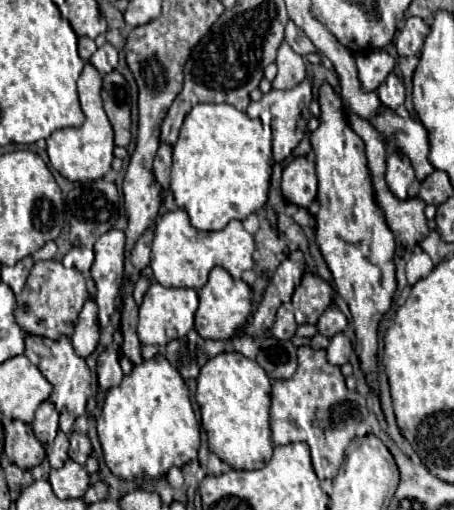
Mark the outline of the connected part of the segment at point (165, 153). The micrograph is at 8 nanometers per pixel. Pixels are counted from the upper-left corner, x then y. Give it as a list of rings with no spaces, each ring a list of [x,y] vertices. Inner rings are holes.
[[[161,144],[153,162],[153,174],[163,188],[163,200],[169,194],[169,170],[171,170],[171,146]]]

